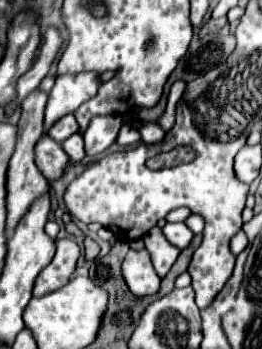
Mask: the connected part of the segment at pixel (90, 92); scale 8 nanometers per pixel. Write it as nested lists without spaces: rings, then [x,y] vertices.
[[[95,72],[83,74],[63,74],[57,76],[53,90],[49,92],[49,102],[45,110],[45,134],[51,124],[61,116],[73,114],[83,102],[91,100],[99,90],[99,80]]]

